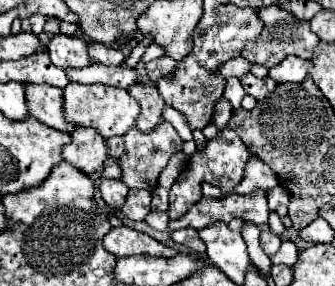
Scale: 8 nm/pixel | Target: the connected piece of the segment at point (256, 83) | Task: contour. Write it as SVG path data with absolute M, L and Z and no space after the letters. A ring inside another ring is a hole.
M246 74L240 82L242 82L246 94L250 94L254 100L264 100L276 88L276 82L270 76L256 78L254 74Z

